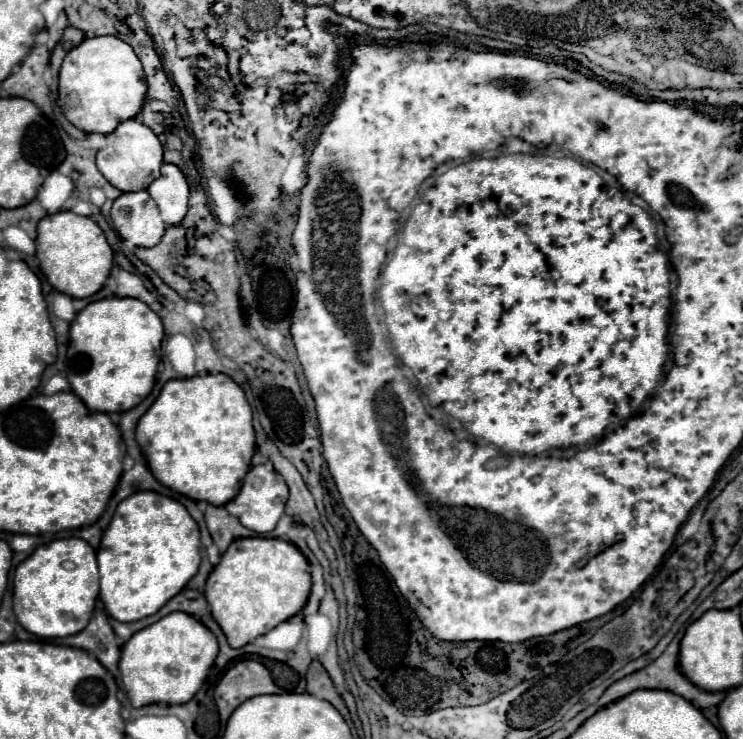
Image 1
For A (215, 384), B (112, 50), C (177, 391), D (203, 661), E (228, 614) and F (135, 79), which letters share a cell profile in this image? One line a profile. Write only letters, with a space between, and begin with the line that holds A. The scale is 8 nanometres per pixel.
A C
B F
D
E

